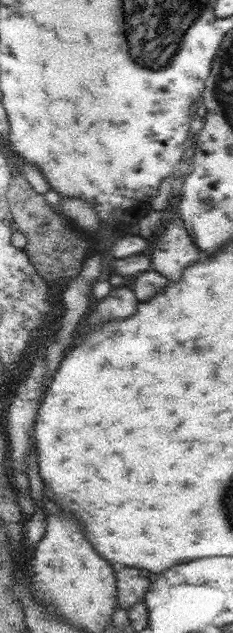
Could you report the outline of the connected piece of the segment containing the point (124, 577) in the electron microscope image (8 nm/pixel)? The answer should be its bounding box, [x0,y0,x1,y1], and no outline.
[114,564,153,611]

